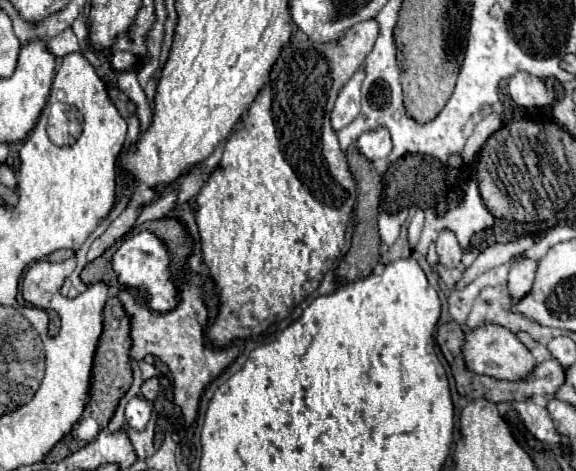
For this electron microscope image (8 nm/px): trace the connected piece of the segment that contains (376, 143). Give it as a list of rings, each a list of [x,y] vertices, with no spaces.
[[[378,128],[378,130],[372,130],[372,132],[364,132],[356,140],[356,148],[370,162],[376,162],[380,158],[386,158],[390,154],[390,150],[392,150],[390,134],[388,134],[386,128]]]

